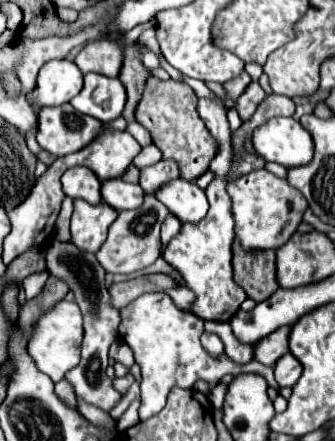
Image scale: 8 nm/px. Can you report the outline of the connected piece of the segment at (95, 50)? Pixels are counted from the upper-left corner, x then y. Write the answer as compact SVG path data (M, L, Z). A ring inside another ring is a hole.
M152 18L148 23L140 24L134 27L132 31L128 31L124 35L124 39L116 39L110 41L106 37L90 41L84 45L84 49L80 51L80 55L74 59L74 63L80 67L82 73L100 73L106 77L118 77L120 69L122 69L122 61L124 61L124 47L126 43L132 43L138 39L138 35L142 31L156 25L156 19Z

